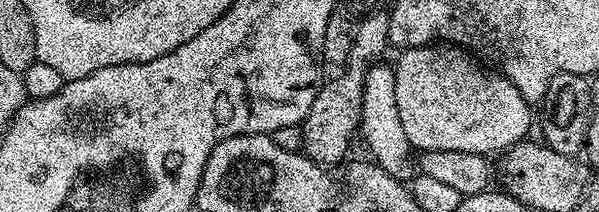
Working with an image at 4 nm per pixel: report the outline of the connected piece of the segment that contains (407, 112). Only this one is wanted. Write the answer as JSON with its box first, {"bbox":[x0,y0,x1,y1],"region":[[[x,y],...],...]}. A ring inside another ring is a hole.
{"bbox":[392,43,531,155],"region":[[[435,43],[401,50],[397,56],[398,62],[392,65],[396,75],[396,108],[400,111],[404,135],[408,135],[408,143],[414,151],[435,149],[491,155],[509,151],[519,141],[527,140],[531,102],[526,101],[520,91],[516,91],[514,84],[502,72],[487,67],[465,48],[449,43]]]}

